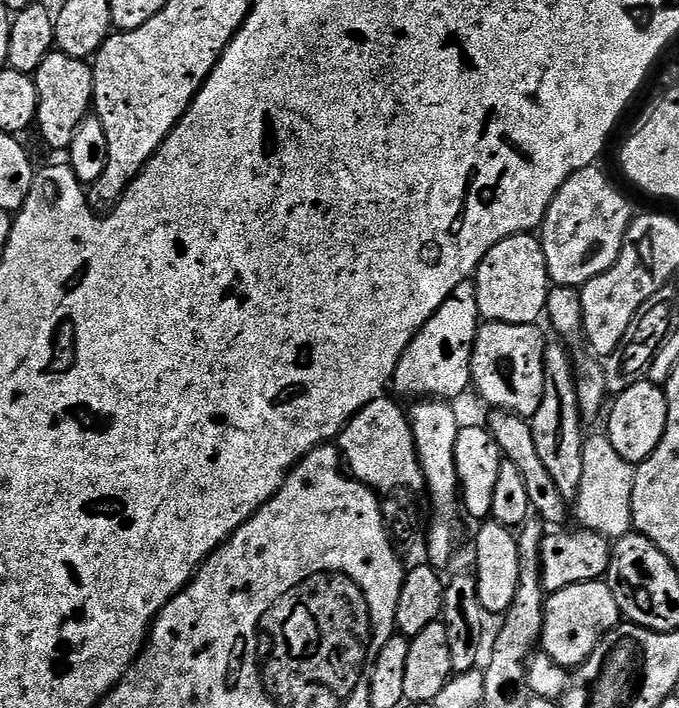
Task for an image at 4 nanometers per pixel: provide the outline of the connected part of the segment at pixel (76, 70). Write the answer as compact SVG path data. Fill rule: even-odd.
M59 50L52 51L44 59L42 66L34 74L36 89L38 90L38 114L35 127L40 128L40 136L52 148L67 150L76 140L76 131L84 125L84 119L93 111L92 91L94 90L94 78L92 77L92 65L88 60L70 58L70 54Z

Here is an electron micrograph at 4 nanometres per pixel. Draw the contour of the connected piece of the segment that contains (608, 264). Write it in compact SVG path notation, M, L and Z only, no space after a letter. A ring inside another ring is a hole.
M599 167L583 168L578 170L558 190L550 210L546 214L543 224L538 229L538 239L542 250L546 254L548 278L553 285L560 284L561 289L581 289L586 282L598 278L598 274L606 274L618 262L618 254L622 254L624 239L634 219L634 211L628 205L628 200L608 181L604 172L599 172Z

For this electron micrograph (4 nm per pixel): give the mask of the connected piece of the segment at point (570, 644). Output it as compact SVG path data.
M603 579L571 584L566 590L558 590L547 597L544 605L544 633L542 637L543 651L553 660L554 663L562 665L563 668L575 670L585 660L593 659L596 647L600 639L607 637L621 623L622 617L620 607L612 593L612 587Z

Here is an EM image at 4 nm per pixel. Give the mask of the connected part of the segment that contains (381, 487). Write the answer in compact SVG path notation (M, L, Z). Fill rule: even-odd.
M383 396L368 403L353 417L336 442L345 467L361 484L382 494L400 488L418 492L425 487L425 482L414 446L411 421L407 411L403 411L395 399L389 398Z

